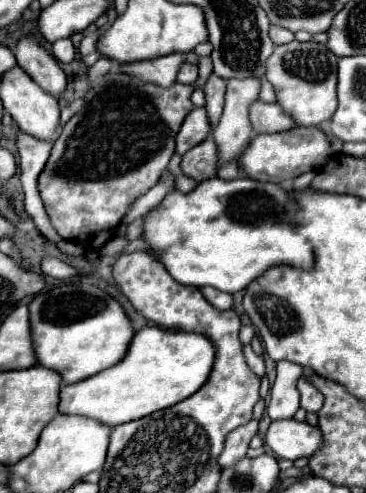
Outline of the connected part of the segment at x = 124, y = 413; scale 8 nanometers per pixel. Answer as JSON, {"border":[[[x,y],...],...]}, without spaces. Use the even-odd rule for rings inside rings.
{"border":[[[149,326],[135,334],[123,362],[87,380],[63,386],[59,412],[89,416],[111,428],[133,422],[195,394],[207,382],[213,362],[215,346],[207,336]]]}

